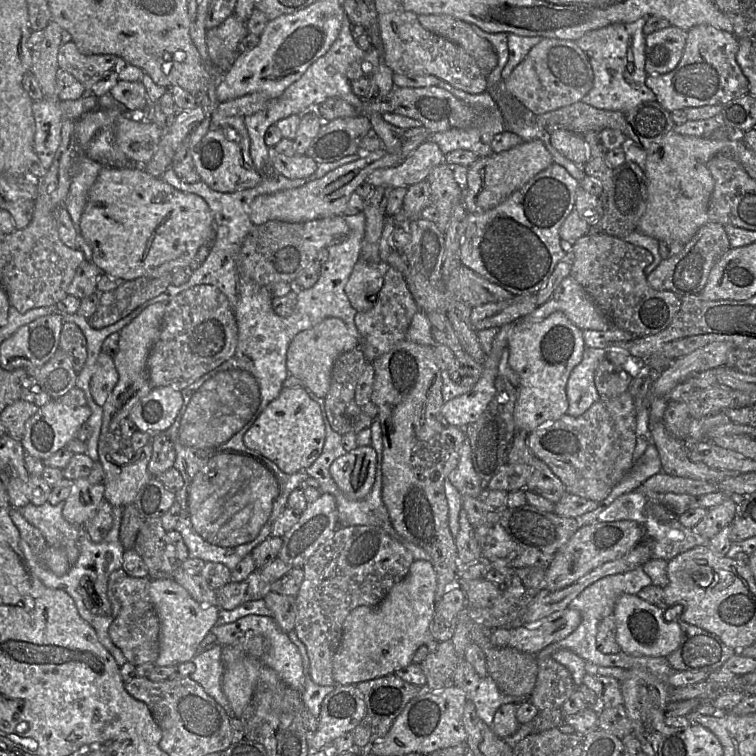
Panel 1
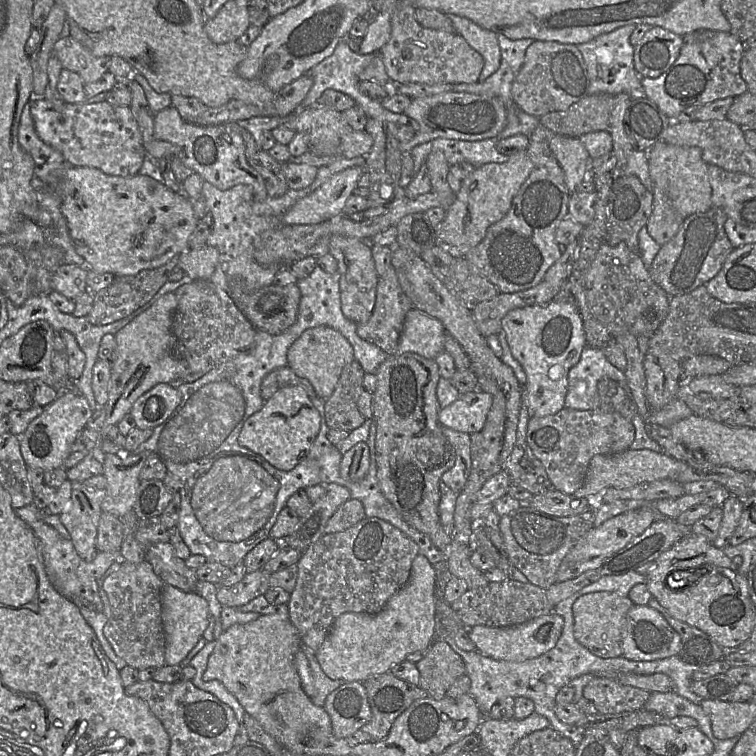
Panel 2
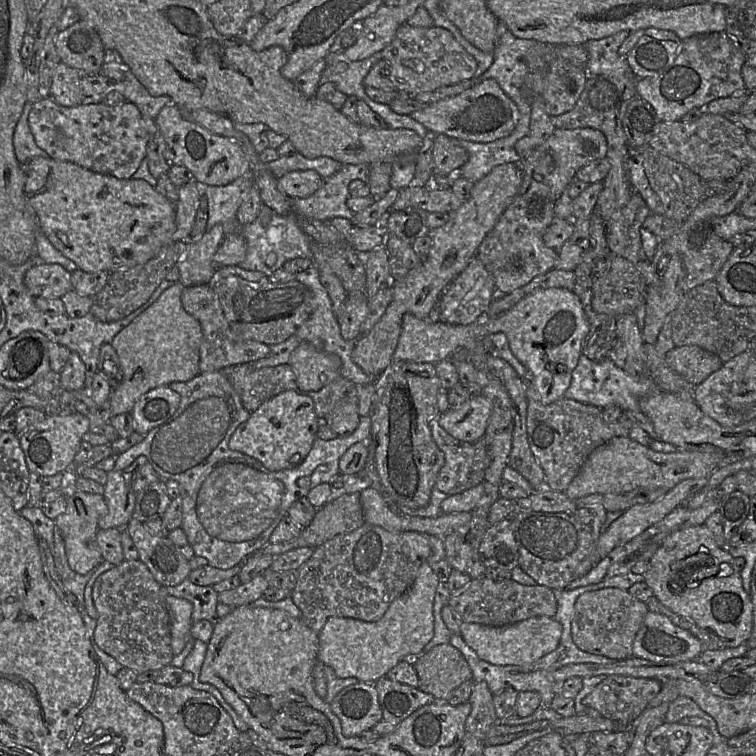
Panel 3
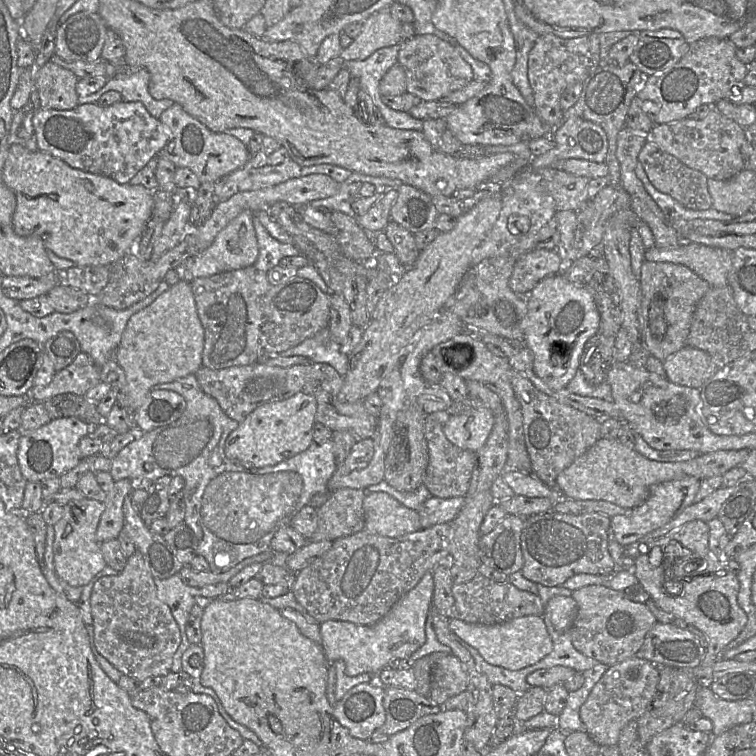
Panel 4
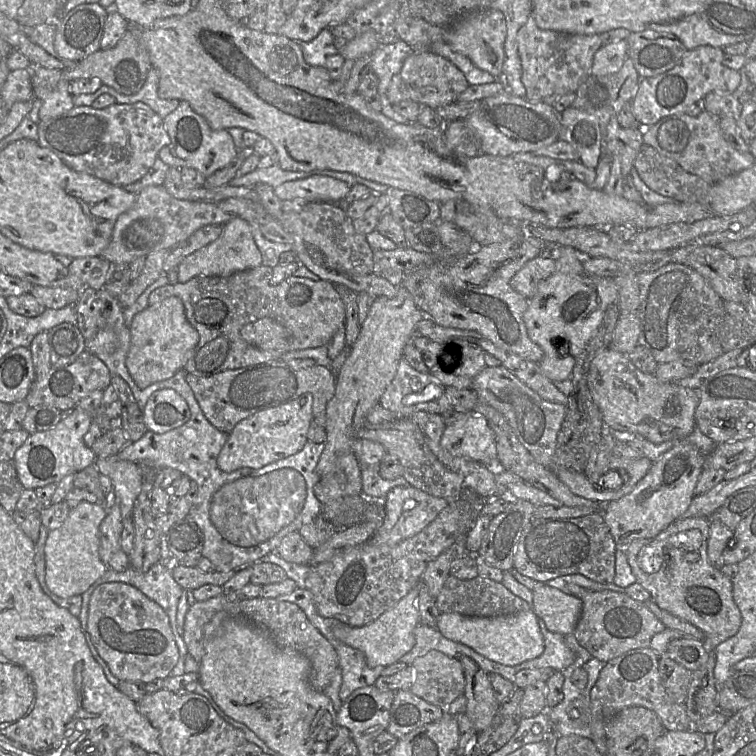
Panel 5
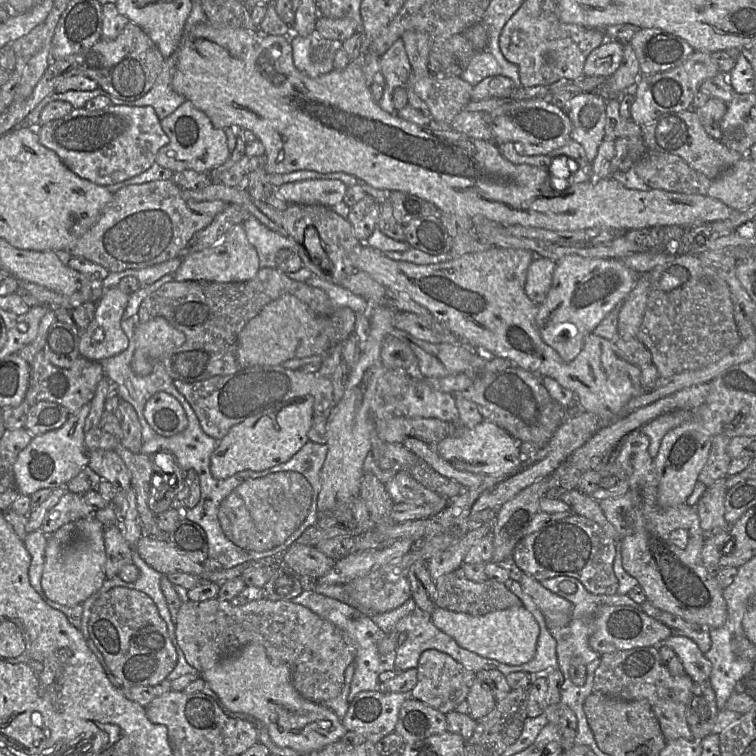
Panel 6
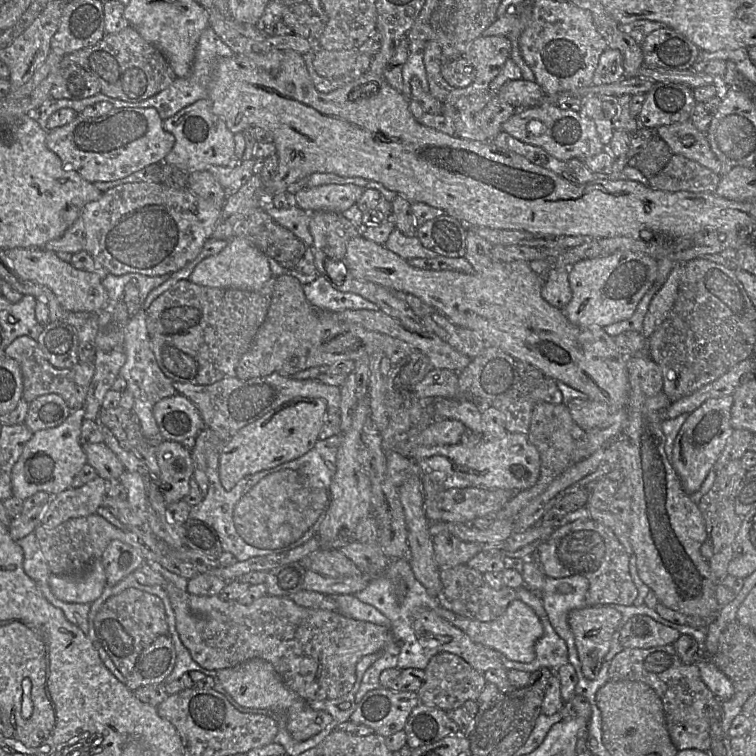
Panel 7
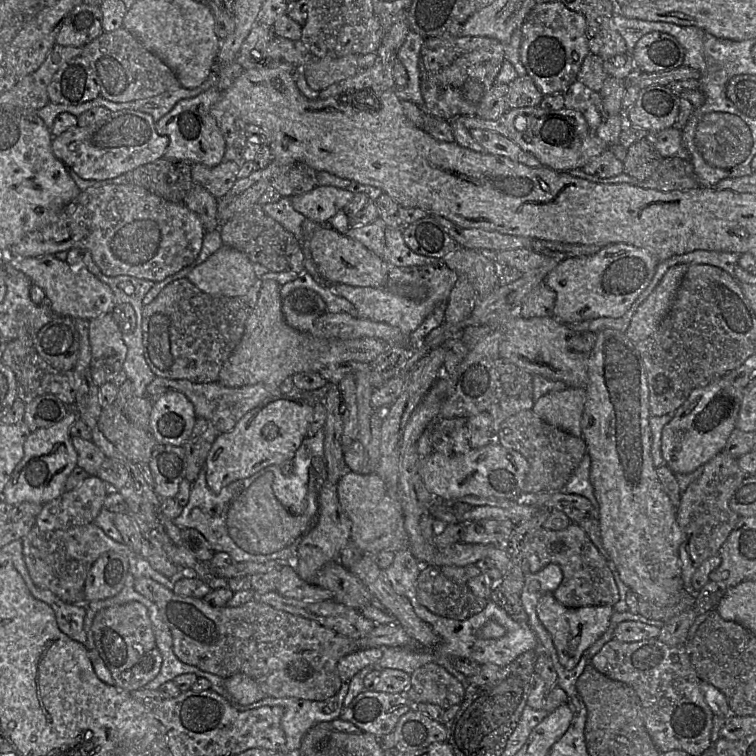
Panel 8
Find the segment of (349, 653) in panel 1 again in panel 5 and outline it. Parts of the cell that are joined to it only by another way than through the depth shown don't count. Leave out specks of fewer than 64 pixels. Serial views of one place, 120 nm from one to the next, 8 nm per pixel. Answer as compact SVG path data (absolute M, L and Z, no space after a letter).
M418 586L412 588L405 597L386 610L374 621L360 627L338 623L333 627L333 635L344 644L360 650L370 668L390 666L400 661L415 644L414 629L421 622L418 611Z

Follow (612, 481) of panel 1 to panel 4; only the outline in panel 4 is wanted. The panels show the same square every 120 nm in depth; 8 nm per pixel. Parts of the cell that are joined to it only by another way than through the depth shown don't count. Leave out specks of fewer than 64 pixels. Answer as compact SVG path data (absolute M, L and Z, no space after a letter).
M511 370L511 385L522 411L524 441L532 472L554 488L558 475L601 439L601 420L539 391L528 378L514 370Z

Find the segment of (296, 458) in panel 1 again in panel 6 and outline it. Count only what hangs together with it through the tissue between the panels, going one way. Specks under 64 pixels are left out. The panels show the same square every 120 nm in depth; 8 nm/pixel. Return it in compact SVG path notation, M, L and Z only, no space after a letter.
M311 395L301 396L232 426L218 441L211 455L212 476L217 480L224 480L240 471L261 471L288 460L308 441L307 433L313 419L313 404L314 399Z

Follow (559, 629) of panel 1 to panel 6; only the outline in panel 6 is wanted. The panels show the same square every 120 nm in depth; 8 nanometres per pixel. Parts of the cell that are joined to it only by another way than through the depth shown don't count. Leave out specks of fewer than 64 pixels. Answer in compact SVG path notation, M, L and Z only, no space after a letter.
M522 605L479 616L434 607L426 613L426 617L430 625L450 636L460 647L483 657L508 665L520 665L530 661L535 655L539 625Z

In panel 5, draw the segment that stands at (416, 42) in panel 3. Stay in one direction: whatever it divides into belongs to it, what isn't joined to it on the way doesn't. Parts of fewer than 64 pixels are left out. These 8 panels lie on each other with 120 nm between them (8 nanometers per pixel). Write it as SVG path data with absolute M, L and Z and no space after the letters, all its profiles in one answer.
M430 50L413 51L404 61L400 75L410 92L410 99L420 105L429 106L432 109L456 102L458 96L469 87L469 82L464 73L456 65Z

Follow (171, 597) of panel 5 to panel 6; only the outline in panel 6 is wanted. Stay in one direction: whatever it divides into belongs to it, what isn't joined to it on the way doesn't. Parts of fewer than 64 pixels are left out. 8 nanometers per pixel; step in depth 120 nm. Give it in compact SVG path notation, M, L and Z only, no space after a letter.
M134 549L132 550L132 559L133 564L139 569L140 574L135 582L129 582L129 587L144 592L154 601L161 618L167 625L168 634L171 639L170 625L173 625L173 621L166 598L160 587L160 581L163 575L149 566Z

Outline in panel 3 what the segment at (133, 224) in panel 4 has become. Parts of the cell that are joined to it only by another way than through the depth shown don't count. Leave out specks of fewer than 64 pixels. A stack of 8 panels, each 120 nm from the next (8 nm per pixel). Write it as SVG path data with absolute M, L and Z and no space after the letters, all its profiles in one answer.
M36 157L23 165L26 172L24 192L30 206L36 213L36 220L41 231L45 234L50 243L66 258L72 260L78 269L86 272L115 272L122 269L132 268L144 264L154 258L164 247L170 245L172 236L176 230L176 209L166 197L159 194L155 187L142 179L119 179L114 176L93 172L75 163L54 160L52 158Z

